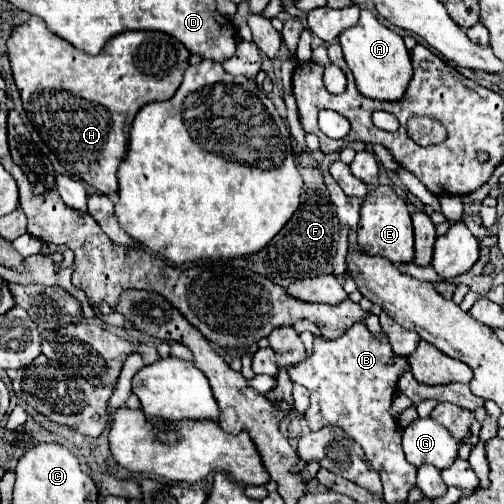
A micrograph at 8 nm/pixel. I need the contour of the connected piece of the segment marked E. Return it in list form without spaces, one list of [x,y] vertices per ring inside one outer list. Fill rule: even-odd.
[[[376,186],[370,190],[360,206],[360,226],[358,226],[358,246],[362,252],[378,254],[388,258],[394,264],[410,262],[414,256],[414,236],[412,236],[412,220],[406,208],[406,202],[390,188]]]

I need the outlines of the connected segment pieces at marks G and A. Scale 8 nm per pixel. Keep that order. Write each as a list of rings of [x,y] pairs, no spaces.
[[[418,418],[408,428],[404,428],[404,434],[402,434],[402,446],[404,446],[406,460],[414,466],[432,464],[432,466],[444,470],[458,458],[458,448],[462,444],[464,444],[464,440],[456,440],[442,424],[436,424],[432,418]]]
[[[362,10],[358,26],[340,32],[338,40],[344,50],[346,64],[356,78],[356,86],[364,96],[374,100],[398,100],[404,96],[404,88],[412,78],[412,64],[410,52],[406,50],[400,34],[380,24],[370,10]]]

